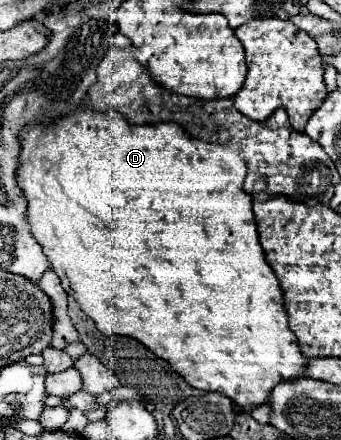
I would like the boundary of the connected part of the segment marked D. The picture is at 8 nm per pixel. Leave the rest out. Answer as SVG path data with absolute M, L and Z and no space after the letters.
M86 104L80 106L76 118L61 118L50 126L31 124L19 135L21 154L20 170L16 180L20 182L28 198L28 222L36 242L42 246L50 262L50 270L62 280L62 288L72 294L80 310L94 320L96 328L112 336L130 336L142 342L158 358L166 360L172 372L180 374L192 388L204 392L218 392L234 400L244 412L250 412L268 402L272 388L278 382L292 382L304 376L308 360L302 356L294 332L288 328L288 316L284 296L278 278L266 262L264 250L258 242L258 230L252 214L252 196L242 190L246 178L246 164L228 146L206 144L196 138L188 138L174 122L158 126L132 126L116 112L94 112Z

